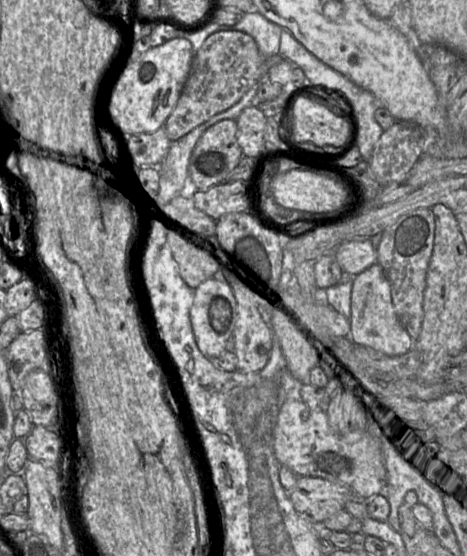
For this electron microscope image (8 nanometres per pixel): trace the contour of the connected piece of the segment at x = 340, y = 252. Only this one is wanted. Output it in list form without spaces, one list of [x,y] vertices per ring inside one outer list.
[[[370,238],[354,239],[335,249],[336,259],[344,272],[357,276],[377,263],[377,249]]]

